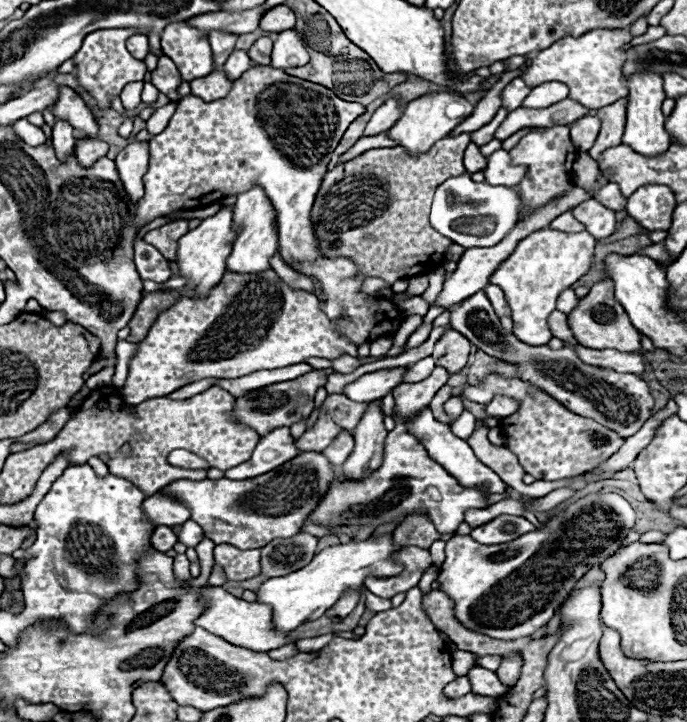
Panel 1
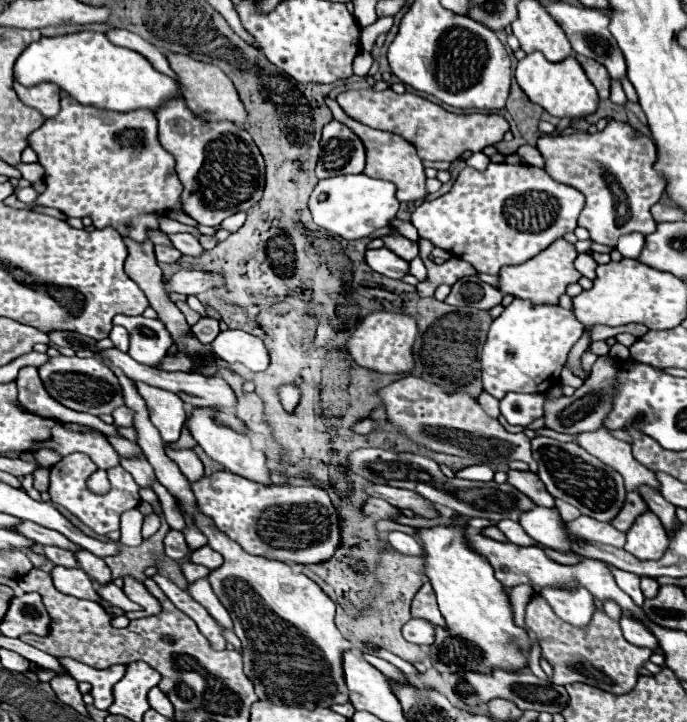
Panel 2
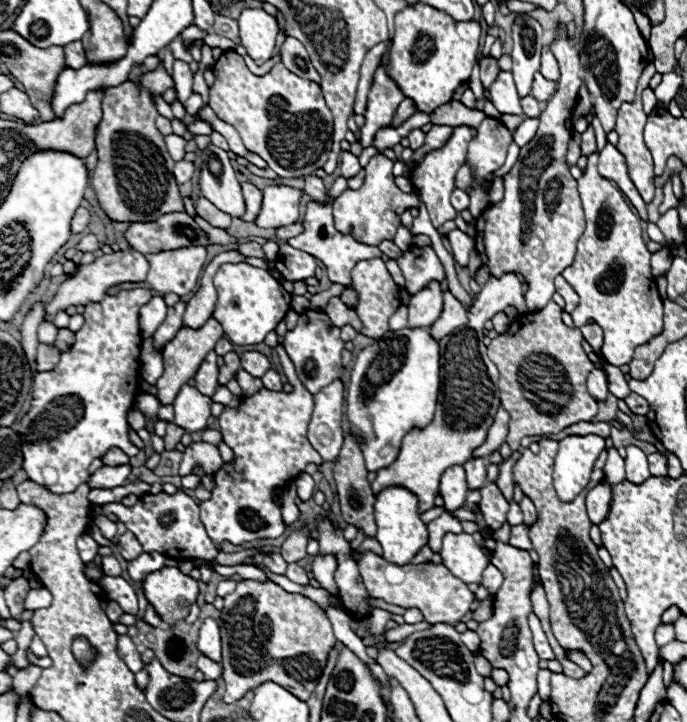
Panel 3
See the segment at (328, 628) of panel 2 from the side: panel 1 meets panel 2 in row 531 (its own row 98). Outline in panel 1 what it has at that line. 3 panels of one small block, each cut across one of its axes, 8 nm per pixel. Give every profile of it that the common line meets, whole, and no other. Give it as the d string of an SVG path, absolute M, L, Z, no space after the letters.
M214 70L208 76L202 76L202 78L196 78L190 82L192 94L202 100L224 98L224 94L228 94L230 86L232 86L232 80L228 80L222 70Z

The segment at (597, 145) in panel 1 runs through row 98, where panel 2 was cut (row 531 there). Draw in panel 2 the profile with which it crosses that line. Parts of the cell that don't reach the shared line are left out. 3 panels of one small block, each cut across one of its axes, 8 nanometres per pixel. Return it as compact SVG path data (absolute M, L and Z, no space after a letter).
M628 492L622 510L618 512L616 518L610 520L610 524L616 526L616 530L620 530L620 532L628 532L628 528L630 528L632 522L636 520L636 516L640 516L646 508L648 508L648 506L644 504L644 500L640 498L638 492Z

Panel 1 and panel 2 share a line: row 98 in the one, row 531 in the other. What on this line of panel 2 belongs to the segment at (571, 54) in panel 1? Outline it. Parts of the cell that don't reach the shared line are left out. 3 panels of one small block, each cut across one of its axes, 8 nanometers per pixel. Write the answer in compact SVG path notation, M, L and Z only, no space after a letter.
M580 516L572 522L568 522L568 528L572 530L572 534L580 536L582 540L610 544L616 548L622 548L624 540L626 540L624 532L616 532L616 528L612 528L608 522L596 522L588 516Z

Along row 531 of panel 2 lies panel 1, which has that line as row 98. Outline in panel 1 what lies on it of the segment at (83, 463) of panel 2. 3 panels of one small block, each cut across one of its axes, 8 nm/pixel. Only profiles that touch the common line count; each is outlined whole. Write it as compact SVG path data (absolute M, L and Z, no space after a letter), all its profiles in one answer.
M108 28L108 30L94 30L90 32L84 42L82 48L72 56L74 64L76 64L76 78L80 82L80 86L96 100L98 110L108 110L112 106L112 98L120 96L122 88L128 82L134 80L144 80L146 74L146 66L142 66L140 60L136 60L124 46L124 42L128 40L128 34L132 34L132 30L140 30L146 32L142 28Z

